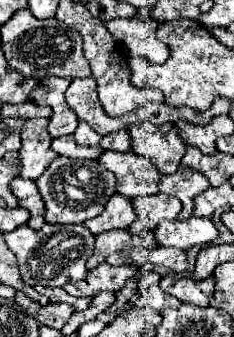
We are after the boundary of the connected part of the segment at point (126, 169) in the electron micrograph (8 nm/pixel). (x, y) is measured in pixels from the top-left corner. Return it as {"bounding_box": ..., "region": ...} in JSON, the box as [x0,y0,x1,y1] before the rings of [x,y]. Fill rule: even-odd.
{"bounding_box":[99,151,161,199],"region":[[[103,151],[99,157],[99,163],[113,171],[117,177],[117,193],[135,199],[141,195],[153,195],[157,193],[157,185],[161,179],[161,173],[157,167],[143,155],[135,151],[117,153],[117,151]]]}

